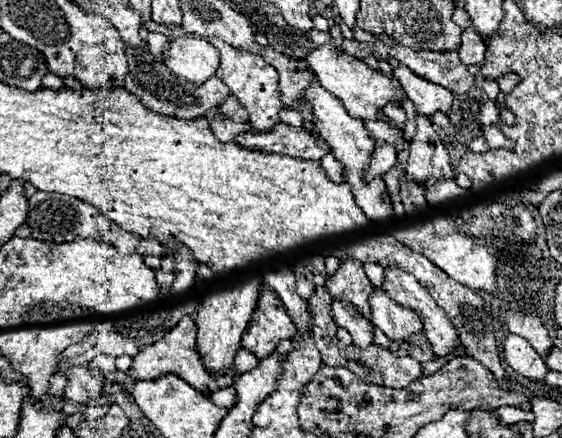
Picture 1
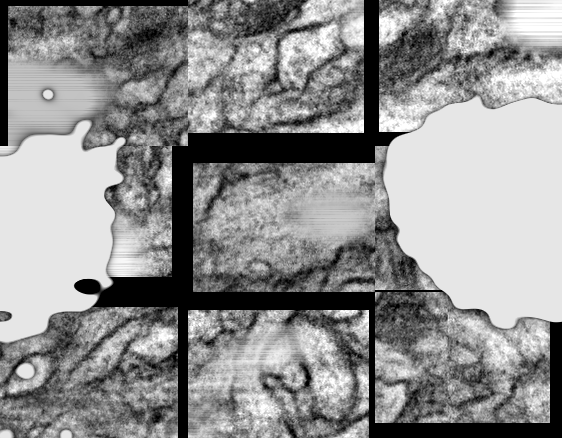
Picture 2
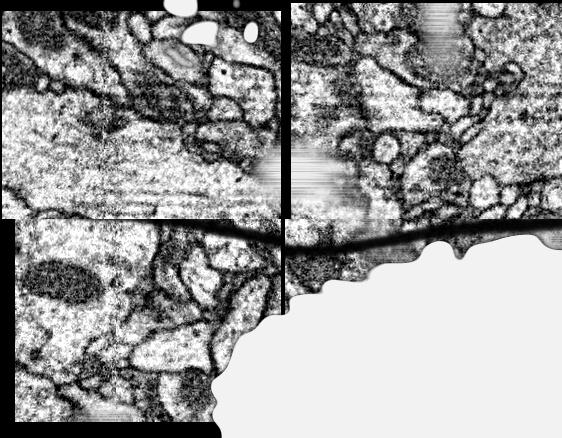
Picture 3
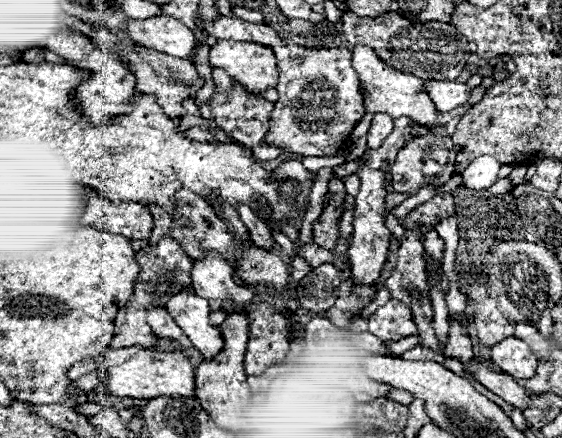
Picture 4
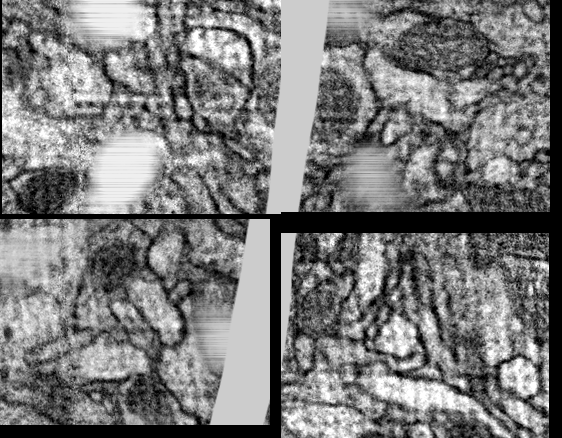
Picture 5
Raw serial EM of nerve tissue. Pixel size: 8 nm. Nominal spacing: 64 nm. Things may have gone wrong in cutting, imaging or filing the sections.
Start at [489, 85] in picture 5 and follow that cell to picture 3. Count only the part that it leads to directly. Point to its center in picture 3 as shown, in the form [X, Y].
[452, 106]

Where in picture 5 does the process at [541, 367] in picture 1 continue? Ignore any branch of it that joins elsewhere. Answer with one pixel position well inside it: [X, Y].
[518, 376]

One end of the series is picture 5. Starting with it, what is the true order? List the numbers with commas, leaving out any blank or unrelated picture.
5, 4, 3, 2, 1

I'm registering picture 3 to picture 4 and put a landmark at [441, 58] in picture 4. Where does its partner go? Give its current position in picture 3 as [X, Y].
[451, 71]

